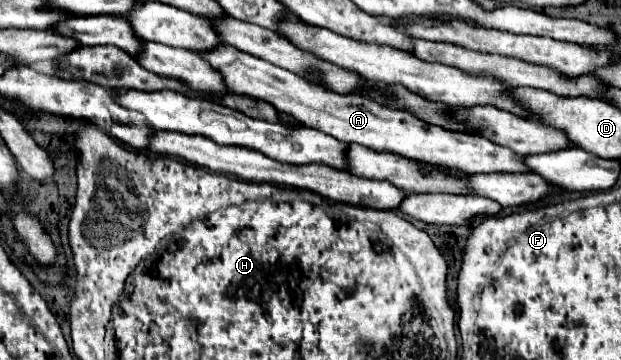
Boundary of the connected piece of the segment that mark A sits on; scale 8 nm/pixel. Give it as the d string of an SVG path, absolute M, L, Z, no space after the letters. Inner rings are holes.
M220 44L220 48L212 48L212 52L196 52L196 54L204 56L204 60L208 60L208 64L212 64L212 68L216 68L216 72L224 76L224 84L230 92L266 100L274 104L278 112L290 114L294 120L302 122L304 126L322 130L342 142L356 142L366 148L396 152L410 160L422 160L422 162L454 168L466 174L528 170L520 160L520 154L496 146L494 142L482 136L468 134L468 132L448 132L446 128L436 128L434 124L424 124L424 120L416 120L416 116L412 116L410 112L392 110L388 106L380 106L360 96L340 96L322 86L318 88L316 84L308 84L308 80L304 80L302 76L296 76L294 72L286 72L284 68L268 64L228 44Z

